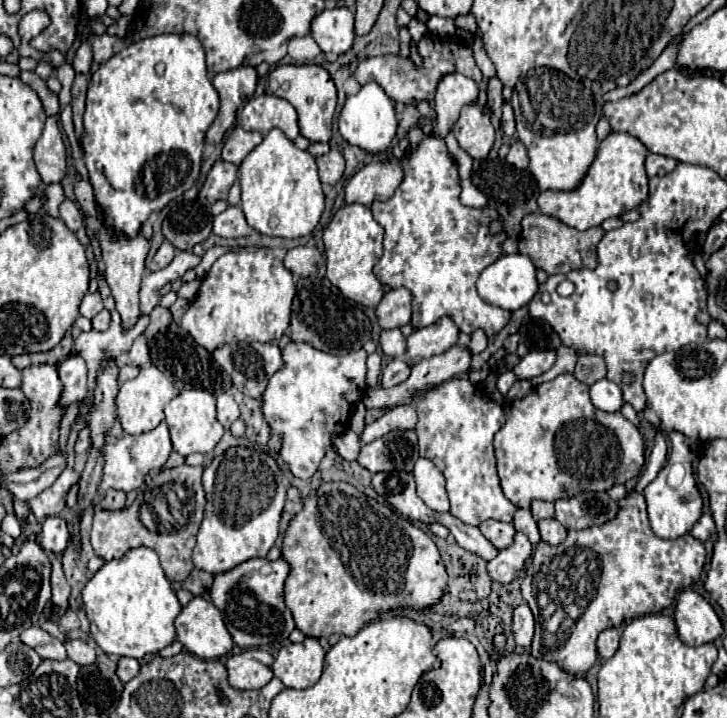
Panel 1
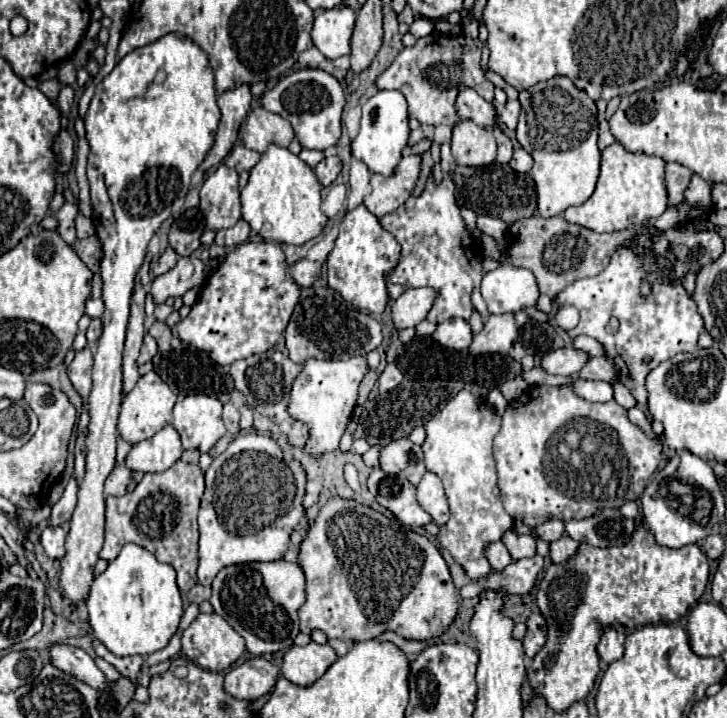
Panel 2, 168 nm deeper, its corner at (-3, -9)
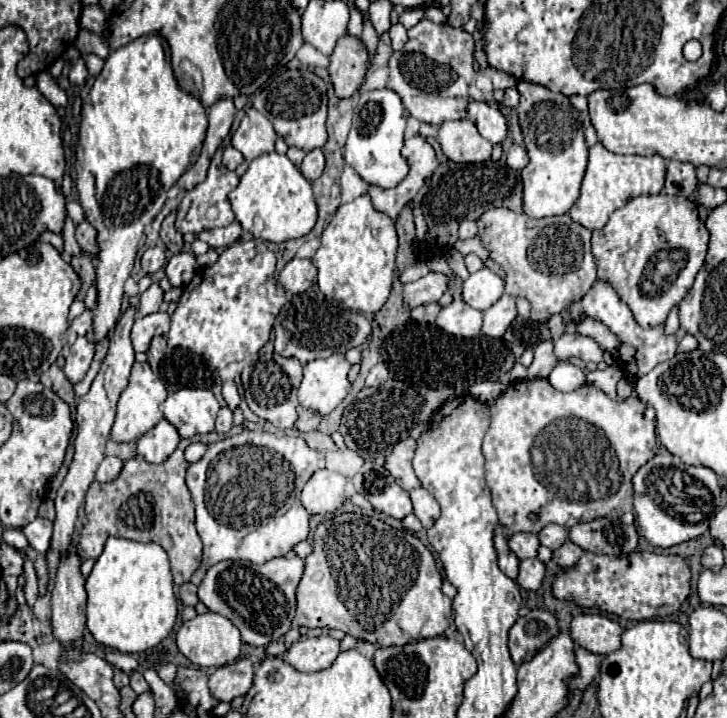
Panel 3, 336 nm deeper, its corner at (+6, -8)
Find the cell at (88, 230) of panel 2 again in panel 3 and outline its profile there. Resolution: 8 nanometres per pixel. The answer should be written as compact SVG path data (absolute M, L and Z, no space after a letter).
M83 221L77 225L75 229L75 237L77 237L77 243L81 245L83 251L89 251L89 253L97 253L97 241L95 241L95 231L91 227L89 221Z

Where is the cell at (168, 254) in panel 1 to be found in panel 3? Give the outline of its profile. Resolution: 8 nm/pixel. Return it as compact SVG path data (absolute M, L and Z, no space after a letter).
M153 247L153 249L147 249L141 257L141 267L147 275L151 273L157 273L163 265L165 265L165 251L161 247Z

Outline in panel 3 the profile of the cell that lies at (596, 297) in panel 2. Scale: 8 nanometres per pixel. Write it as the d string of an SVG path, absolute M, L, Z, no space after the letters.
M595 281L593 287L579 301L573 301L567 307L567 313L569 313L569 319L571 319L573 325L577 325L583 317L591 317L591 319L603 323L605 327L609 327L609 331L621 343L617 363L625 373L629 373L631 381L647 375L657 363L663 363L665 359L671 359L677 351L677 335L665 335L665 325L657 325L653 329L643 329L635 321L631 309L623 303L623 299L617 295L617 291L607 281Z

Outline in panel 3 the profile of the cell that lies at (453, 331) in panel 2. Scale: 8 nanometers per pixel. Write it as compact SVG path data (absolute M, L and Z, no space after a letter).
M457 299L449 307L443 307L437 315L437 327L455 337L477 337L481 331L483 313Z

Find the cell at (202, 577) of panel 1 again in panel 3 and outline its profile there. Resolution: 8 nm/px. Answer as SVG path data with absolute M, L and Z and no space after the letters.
M185 583L179 587L179 599L183 605L197 605L197 587L193 583Z

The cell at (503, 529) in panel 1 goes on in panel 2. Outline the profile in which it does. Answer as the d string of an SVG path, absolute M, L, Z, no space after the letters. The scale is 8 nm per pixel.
M508 530L502 536L502 542L506 544L506 548L510 550L514 560L528 558L528 556L536 554L536 538L532 534L516 534L516 532Z

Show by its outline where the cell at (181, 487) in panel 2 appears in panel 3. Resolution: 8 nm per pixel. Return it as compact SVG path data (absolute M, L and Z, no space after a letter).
M175 449L171 457L161 465L145 463L145 459L129 459L123 465L121 475L111 483L91 483L81 529L75 535L77 551L83 559L97 559L105 547L107 537L121 537L139 543L161 545L173 569L175 585L189 583L191 575L201 563L201 539L195 529L193 501L185 485L185 473L189 469L181 449Z

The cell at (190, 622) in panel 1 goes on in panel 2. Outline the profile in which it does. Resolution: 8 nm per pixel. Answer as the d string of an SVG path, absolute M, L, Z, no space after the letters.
M212 612L212 614L200 614L192 622L192 626L188 630L184 630L182 652L198 666L212 670L212 672L222 672L222 670L230 668L246 652L246 646L244 646L242 636L238 632L234 632L234 628L230 628L230 624L226 624L226 620L222 620L222 616Z

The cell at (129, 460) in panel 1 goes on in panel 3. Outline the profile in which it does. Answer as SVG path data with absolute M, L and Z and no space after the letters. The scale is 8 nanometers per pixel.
M161 419L151 431L147 431L143 437L139 437L137 457L145 459L153 465L159 465L177 449L179 439L181 437L177 435L177 429L169 421Z

